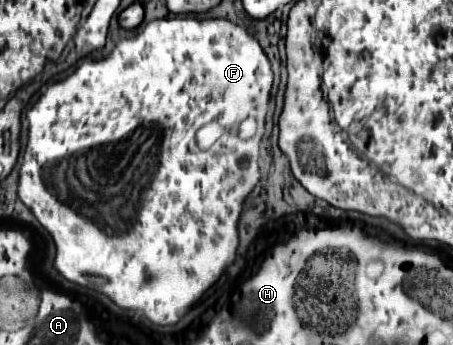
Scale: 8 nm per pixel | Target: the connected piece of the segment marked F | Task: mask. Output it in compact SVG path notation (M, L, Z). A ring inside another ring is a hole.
M164 18L164 20L152 20L150 24L146 24L144 28L136 28L134 30L126 30L121 27L122 36L114 38L112 40L120 40L116 44L116 48L110 52L110 56L102 58L102 60L92 60L92 58L86 58L68 78L60 80L60 82L54 82L50 84L44 94L40 96L40 100L28 110L28 124L30 124L30 130L28 130L28 146L26 146L26 154L24 154L24 164L22 164L22 170L20 170L20 182L18 182L18 196L20 200L34 212L34 216L38 218L38 222L52 234L54 242L56 242L56 258L54 258L54 268L70 282L76 282L84 288L92 288L92 290L98 290L102 294L106 294L108 298L112 298L120 308L126 308L126 310L140 310L148 320L152 320L154 324L176 324L184 314L186 310L220 278L220 274L234 262L236 258L236 248L238 248L238 220L240 220L240 212L242 212L242 202L244 198L252 192L252 188L258 184L260 180L260 172L258 172L258 160L260 160L260 152L258 152L258 144L260 144L260 138L264 134L264 116L266 116L266 108L268 108L268 100L270 100L270 88L272 88L272 70L270 70L270 62L266 58L266 54L262 52L260 44L256 38L252 38L250 34L246 34L244 28L228 22L228 20L222 20L222 18L210 18L210 20L194 20L194 18ZM212 120L218 120L220 126L226 128L226 134L222 134L208 150L202 150L198 148L196 144L196 132L198 128L202 128L204 124L212 122ZM244 122L252 122L252 134L242 134L242 126Z

